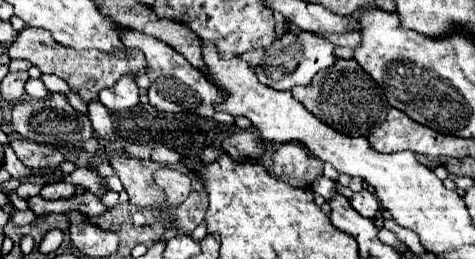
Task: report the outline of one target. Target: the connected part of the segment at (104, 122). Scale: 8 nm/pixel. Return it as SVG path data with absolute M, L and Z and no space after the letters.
M95 100L89 106L89 114L91 114L91 124L93 124L95 132L105 142L113 142L115 140L115 132L113 132L113 124L111 124L111 118L109 118L109 110L99 100Z

